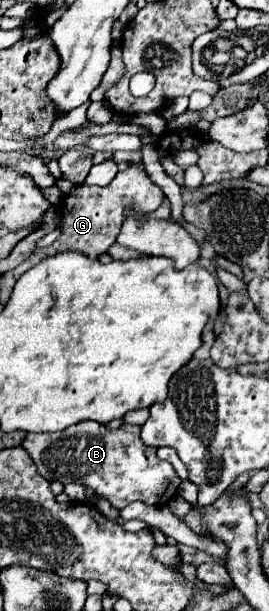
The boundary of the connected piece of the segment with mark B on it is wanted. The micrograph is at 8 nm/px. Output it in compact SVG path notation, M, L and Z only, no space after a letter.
M80 421L58 433L26 433L22 447L34 459L44 479L56 479L64 485L82 483L104 495L116 509L124 509L132 501L164 505L176 495L182 483L174 467L168 461L160 461L154 447L142 443L138 425L108 429L96 421Z

